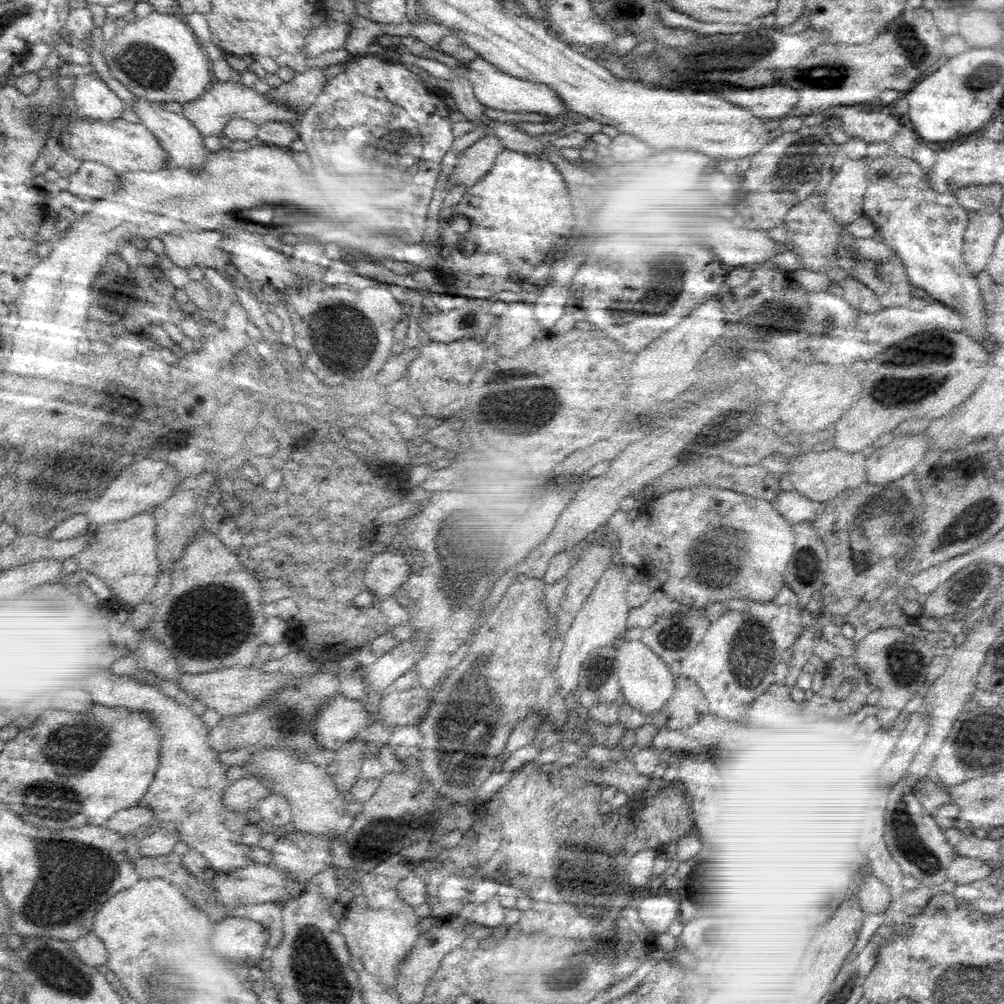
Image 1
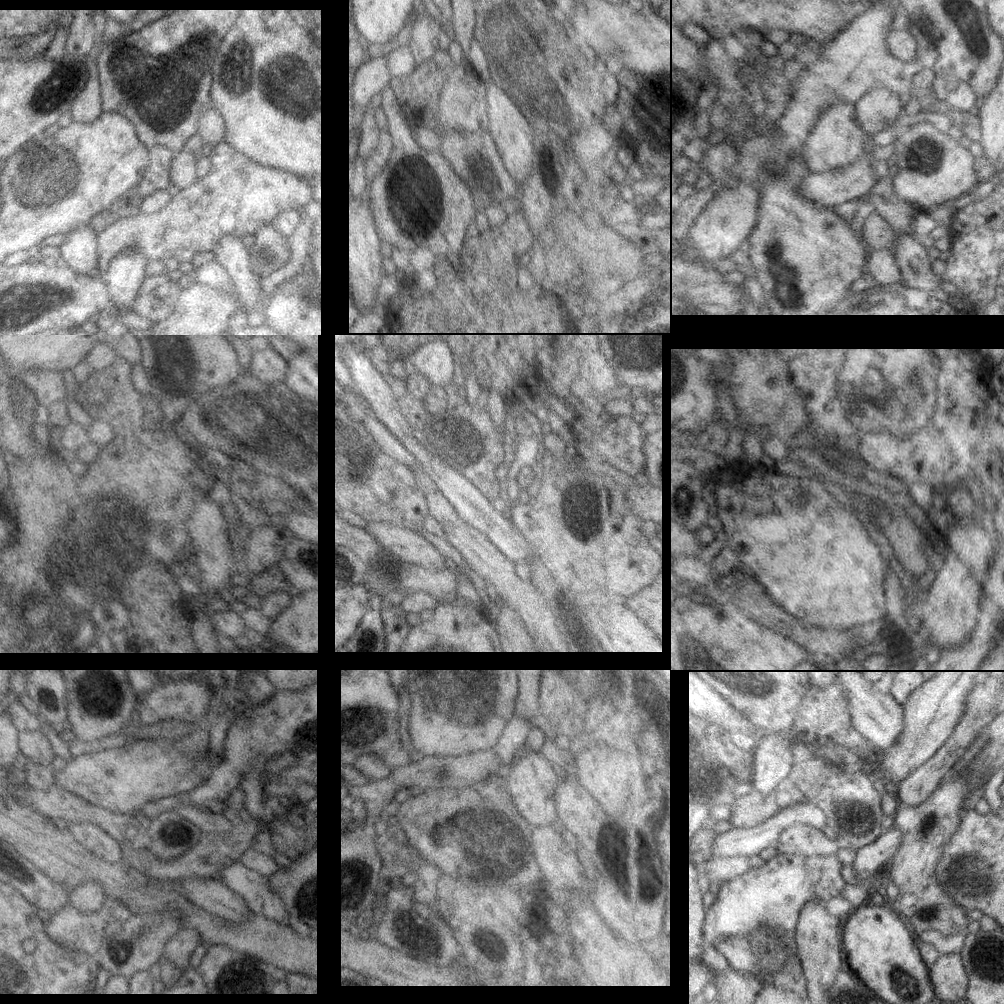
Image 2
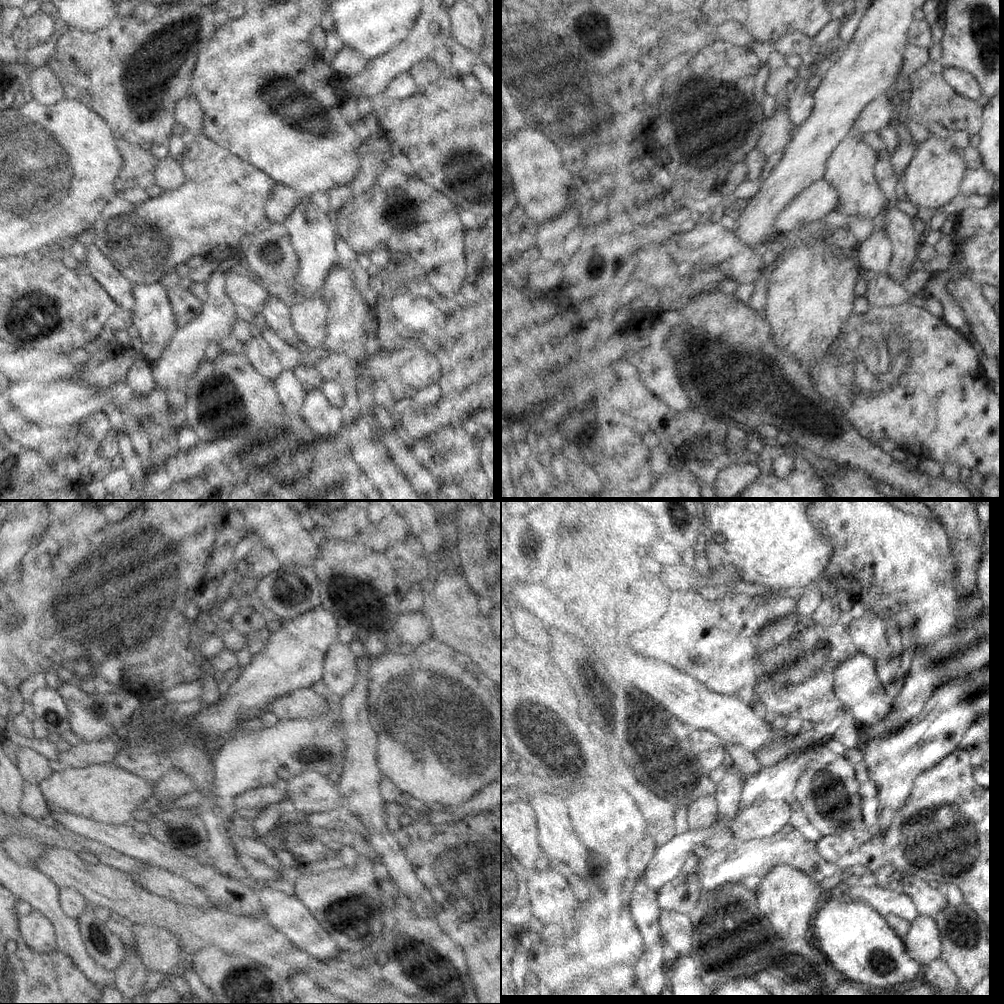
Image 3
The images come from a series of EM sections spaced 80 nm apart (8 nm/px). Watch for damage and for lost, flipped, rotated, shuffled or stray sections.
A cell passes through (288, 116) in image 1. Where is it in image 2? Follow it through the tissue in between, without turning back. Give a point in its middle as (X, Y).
(897, 212)

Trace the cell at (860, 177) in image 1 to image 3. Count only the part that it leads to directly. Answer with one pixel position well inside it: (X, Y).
(762, 820)

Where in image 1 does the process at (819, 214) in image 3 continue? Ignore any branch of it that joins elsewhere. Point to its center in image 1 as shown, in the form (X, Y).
(182, 140)

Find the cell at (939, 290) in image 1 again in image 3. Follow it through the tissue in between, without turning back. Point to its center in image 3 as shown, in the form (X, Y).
(747, 862)

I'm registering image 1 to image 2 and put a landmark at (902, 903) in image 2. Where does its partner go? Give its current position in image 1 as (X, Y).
(905, 80)

